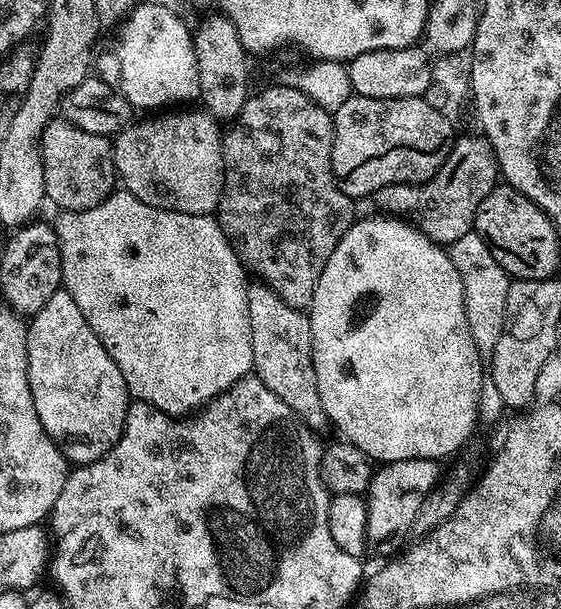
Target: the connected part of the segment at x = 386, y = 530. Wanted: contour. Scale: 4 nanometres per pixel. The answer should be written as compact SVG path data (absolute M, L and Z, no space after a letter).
M402 459L401 461L390 461L381 464L373 472L372 481L368 485L366 500L368 510L366 511L366 535L368 536L368 549L374 551L380 556L380 559L388 559L393 555L399 554L405 548L406 542L412 533L412 524L414 515L418 515L418 506L422 499L441 480L442 469L440 473L439 464L436 461L427 461L426 459Z

